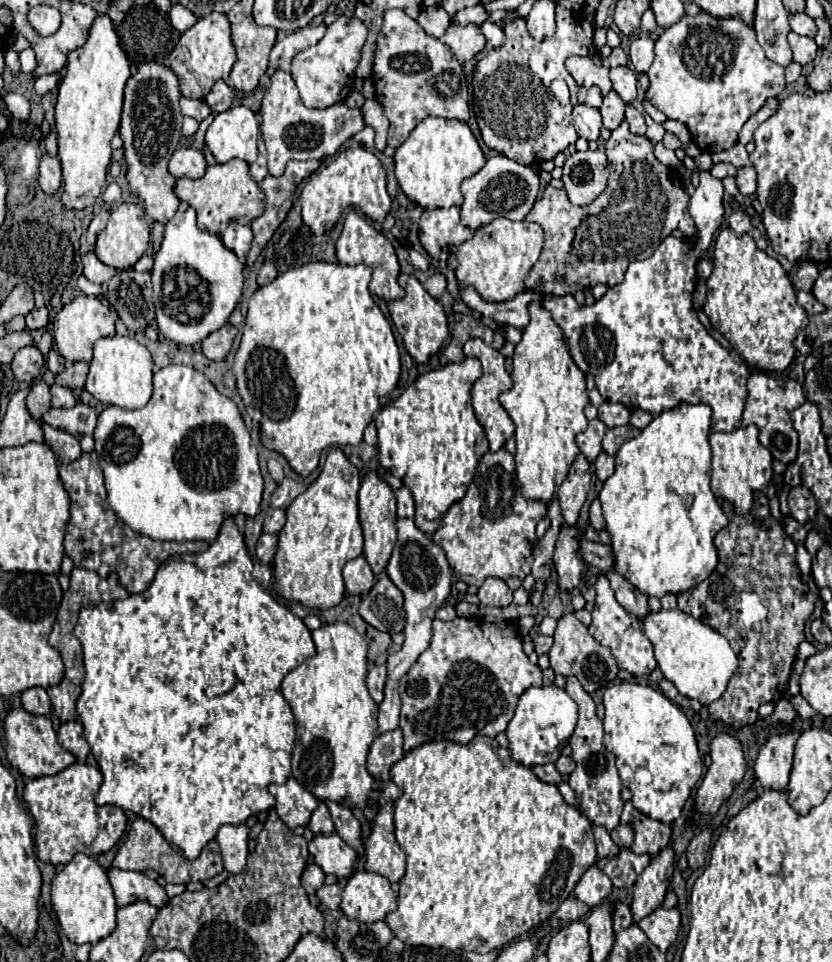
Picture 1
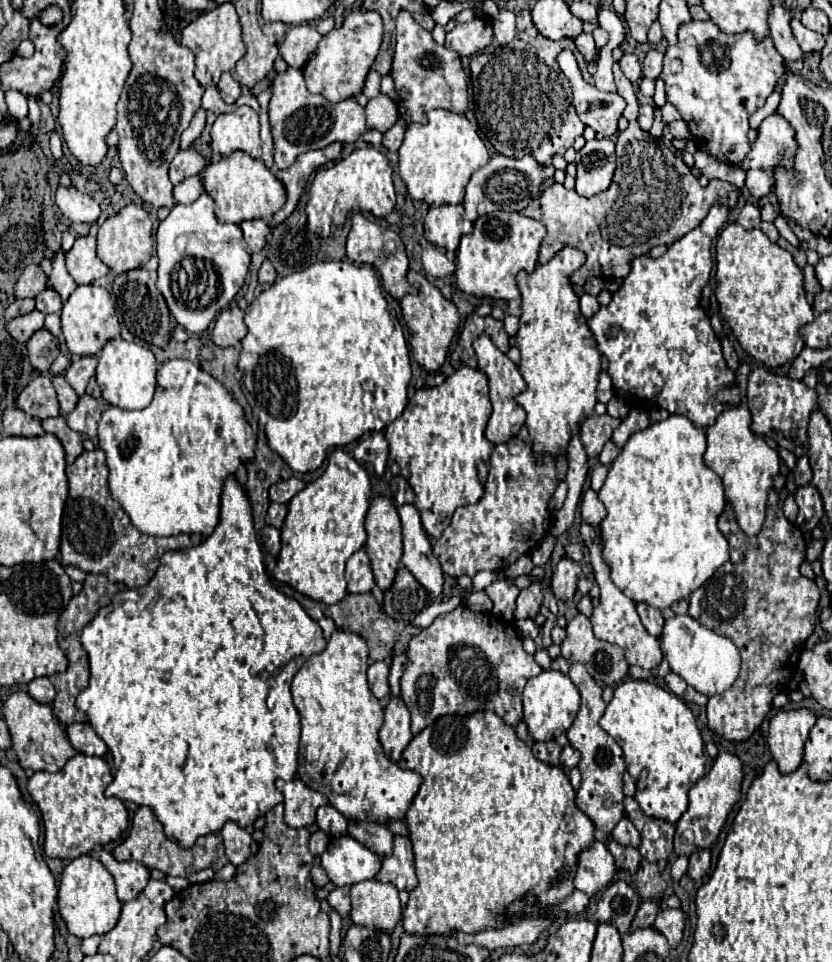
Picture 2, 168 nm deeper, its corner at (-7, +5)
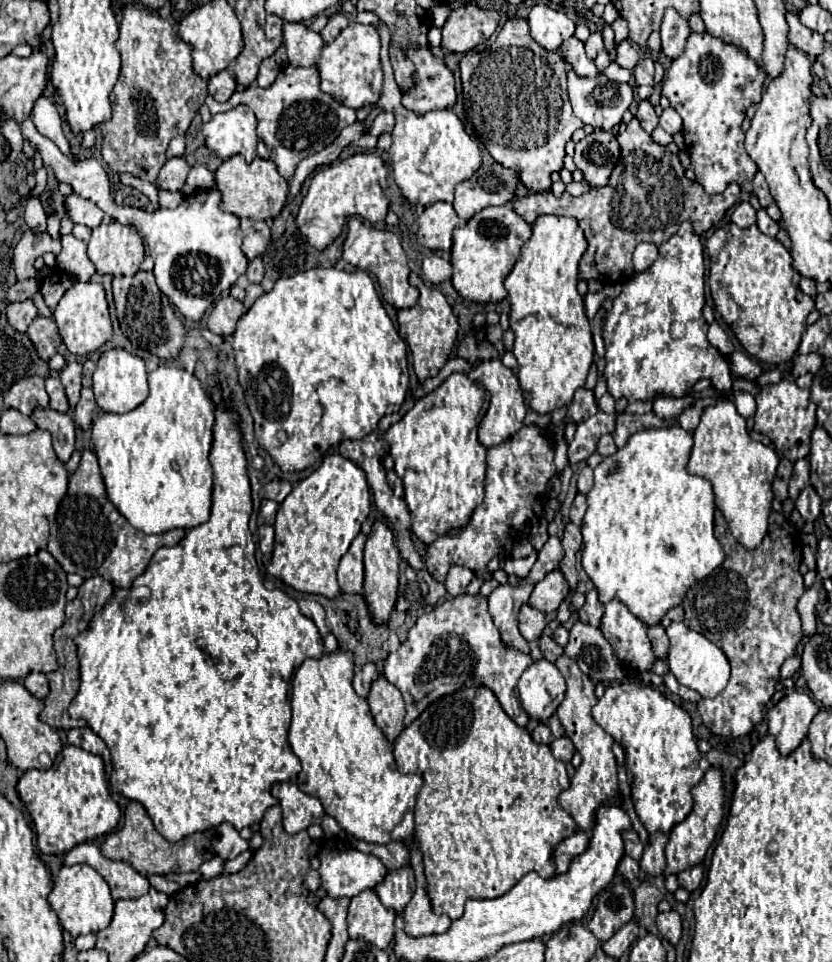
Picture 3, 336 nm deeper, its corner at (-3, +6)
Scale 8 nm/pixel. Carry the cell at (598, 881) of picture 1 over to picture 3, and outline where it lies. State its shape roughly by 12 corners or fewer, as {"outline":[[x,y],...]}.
{"outline":[[585,831],[561,841],[553,853],[557,873],[589,847]]}

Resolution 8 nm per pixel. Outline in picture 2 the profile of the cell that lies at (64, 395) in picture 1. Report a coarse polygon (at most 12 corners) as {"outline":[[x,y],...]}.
{"outline":[[63,376],[53,378],[61,414],[75,408],[79,396]]}

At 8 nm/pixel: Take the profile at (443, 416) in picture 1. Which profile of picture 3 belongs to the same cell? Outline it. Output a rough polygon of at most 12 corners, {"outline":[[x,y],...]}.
{"outline":[[465,373],[389,427],[411,531],[425,545],[483,503],[477,427]]}

